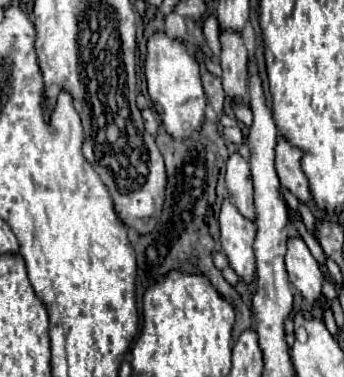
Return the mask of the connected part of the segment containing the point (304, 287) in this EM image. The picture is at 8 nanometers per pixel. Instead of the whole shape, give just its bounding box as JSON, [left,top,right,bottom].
[286,236,322,302]

